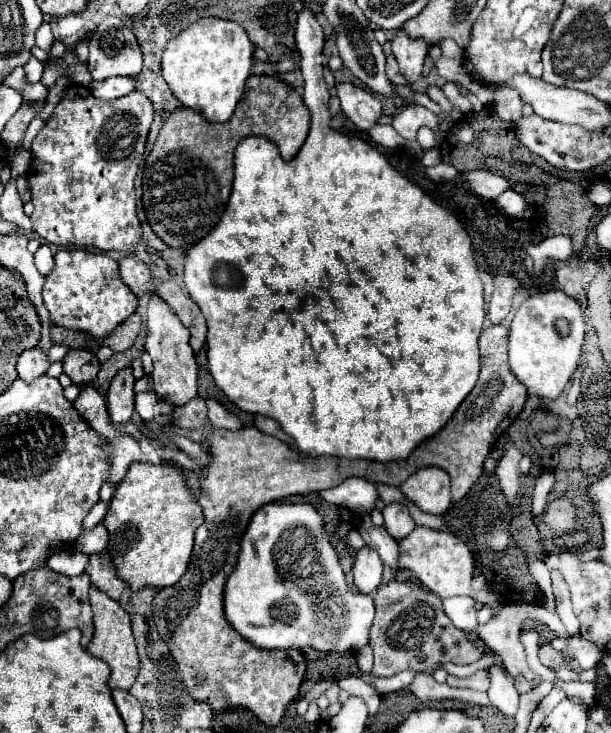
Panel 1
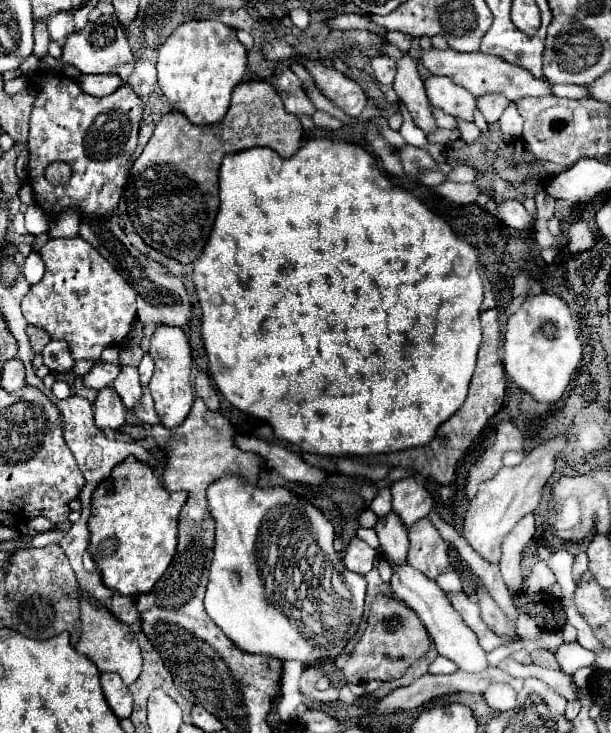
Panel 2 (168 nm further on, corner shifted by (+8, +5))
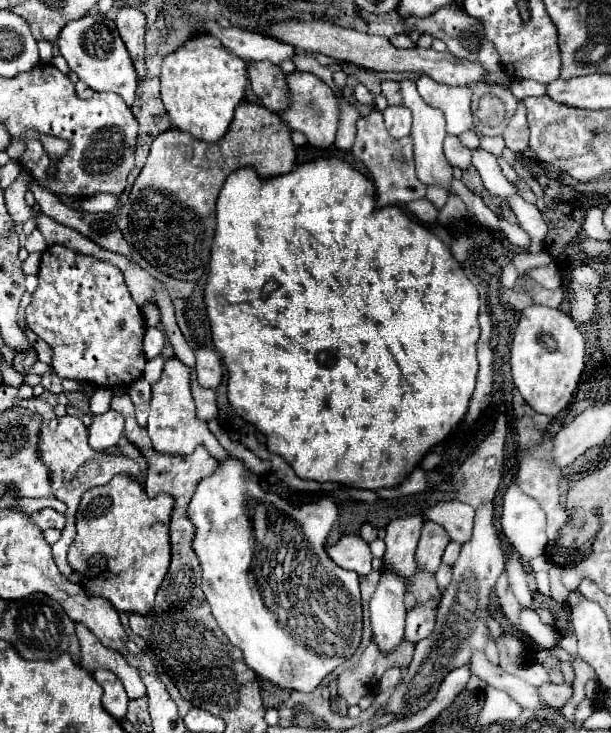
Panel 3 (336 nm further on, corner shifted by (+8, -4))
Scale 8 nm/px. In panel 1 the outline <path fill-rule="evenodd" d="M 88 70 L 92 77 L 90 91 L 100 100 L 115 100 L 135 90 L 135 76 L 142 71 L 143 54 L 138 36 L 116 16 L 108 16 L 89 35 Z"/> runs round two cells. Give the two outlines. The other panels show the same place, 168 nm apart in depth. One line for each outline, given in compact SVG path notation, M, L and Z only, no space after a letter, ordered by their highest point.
M108 16L89 35L88 70L92 81L103 81L110 77L135 77L143 68L143 54L138 36L126 27L126 23L116 16Z
M110 77L100 82L93 81L90 84L90 91L92 91L92 96L100 100L115 100L130 94L130 92L134 90L134 77Z

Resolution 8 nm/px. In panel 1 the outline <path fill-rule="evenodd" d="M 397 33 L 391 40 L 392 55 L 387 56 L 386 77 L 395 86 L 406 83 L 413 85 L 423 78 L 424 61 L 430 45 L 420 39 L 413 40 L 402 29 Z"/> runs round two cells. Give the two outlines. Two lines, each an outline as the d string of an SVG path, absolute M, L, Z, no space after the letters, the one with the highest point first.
M402 29L397 33L391 40L392 55L398 61L400 74L407 78L409 85L413 85L419 78L423 78L424 61L430 45L420 39L413 40Z
M394 55L387 56L386 65L385 65L386 77L392 85L401 85L407 83L407 78L404 78L402 74L400 74L398 61L394 58Z

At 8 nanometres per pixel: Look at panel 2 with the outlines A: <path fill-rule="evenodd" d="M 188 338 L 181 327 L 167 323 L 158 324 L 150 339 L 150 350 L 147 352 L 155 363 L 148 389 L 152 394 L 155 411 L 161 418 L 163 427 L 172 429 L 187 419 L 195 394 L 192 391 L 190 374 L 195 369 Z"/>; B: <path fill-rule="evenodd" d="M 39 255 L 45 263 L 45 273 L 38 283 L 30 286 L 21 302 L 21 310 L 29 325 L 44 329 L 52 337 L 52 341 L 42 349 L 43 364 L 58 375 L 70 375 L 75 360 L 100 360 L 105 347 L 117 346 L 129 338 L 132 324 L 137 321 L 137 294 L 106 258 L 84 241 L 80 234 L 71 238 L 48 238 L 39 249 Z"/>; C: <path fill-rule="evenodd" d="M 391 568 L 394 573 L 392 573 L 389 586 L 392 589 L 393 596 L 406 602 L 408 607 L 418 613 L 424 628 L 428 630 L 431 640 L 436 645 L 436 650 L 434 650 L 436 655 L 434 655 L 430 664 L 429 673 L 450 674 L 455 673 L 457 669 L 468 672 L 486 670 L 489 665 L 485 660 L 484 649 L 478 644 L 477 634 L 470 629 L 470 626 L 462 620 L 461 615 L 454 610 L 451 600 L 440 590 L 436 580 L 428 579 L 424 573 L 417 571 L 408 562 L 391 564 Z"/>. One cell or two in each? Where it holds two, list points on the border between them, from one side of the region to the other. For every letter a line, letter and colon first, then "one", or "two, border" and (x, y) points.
A: one
B: two, border (52, 340), (63, 340), (75, 359)
C: two, border (436, 654), (445, 656), (458, 668)

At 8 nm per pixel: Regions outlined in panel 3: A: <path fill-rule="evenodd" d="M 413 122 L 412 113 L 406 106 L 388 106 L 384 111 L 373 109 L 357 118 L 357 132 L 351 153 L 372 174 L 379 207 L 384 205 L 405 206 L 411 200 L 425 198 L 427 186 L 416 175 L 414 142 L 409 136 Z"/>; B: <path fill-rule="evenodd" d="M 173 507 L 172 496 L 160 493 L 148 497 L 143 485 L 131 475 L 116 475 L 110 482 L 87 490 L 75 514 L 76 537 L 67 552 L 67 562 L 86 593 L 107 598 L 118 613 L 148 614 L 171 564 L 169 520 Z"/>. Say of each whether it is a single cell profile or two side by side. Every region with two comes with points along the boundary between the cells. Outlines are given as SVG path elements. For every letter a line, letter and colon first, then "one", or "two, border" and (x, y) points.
A: two, border (383, 111), (382, 117), (386, 129), (394, 137), (408, 135)
B: one

